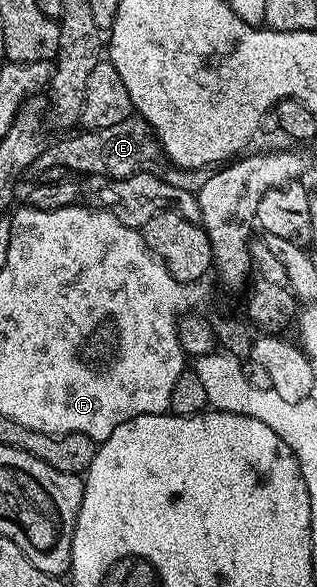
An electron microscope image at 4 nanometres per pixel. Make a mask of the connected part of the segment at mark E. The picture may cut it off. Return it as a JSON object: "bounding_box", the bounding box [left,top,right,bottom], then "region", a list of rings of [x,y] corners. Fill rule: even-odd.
{"bounding_box":[32,114,210,194],"region":[[[134,114],[123,122],[115,122],[115,126],[98,128],[96,130],[81,130],[78,136],[69,136],[66,140],[50,143],[41,151],[39,158],[35,158],[32,171],[40,173],[52,167],[63,167],[66,173],[78,174],[82,172],[85,178],[90,176],[108,176],[110,180],[125,180],[131,174],[140,172],[163,173],[163,179],[171,186],[179,186],[179,190],[187,190],[196,194],[200,187],[207,182],[210,169],[204,168],[175,168],[167,167],[167,157],[153,135],[153,129],[146,120]]]}

